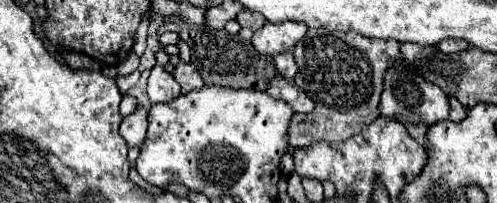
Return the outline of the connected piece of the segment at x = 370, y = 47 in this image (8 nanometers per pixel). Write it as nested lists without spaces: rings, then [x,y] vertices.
[[[308,29],[308,33],[298,41],[294,57],[298,63],[298,73],[294,83],[316,101],[316,109],[310,115],[294,115],[288,131],[288,141],[292,147],[308,147],[314,141],[342,143],[360,131],[364,131],[378,115],[380,93],[384,89],[384,75],[400,55],[400,45],[394,39],[370,39],[354,31],[326,31],[326,29]]]

